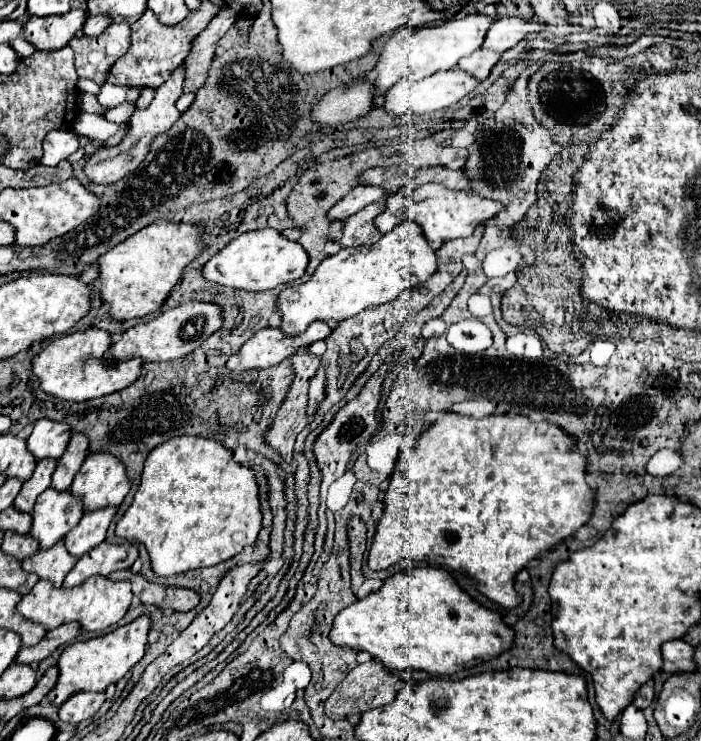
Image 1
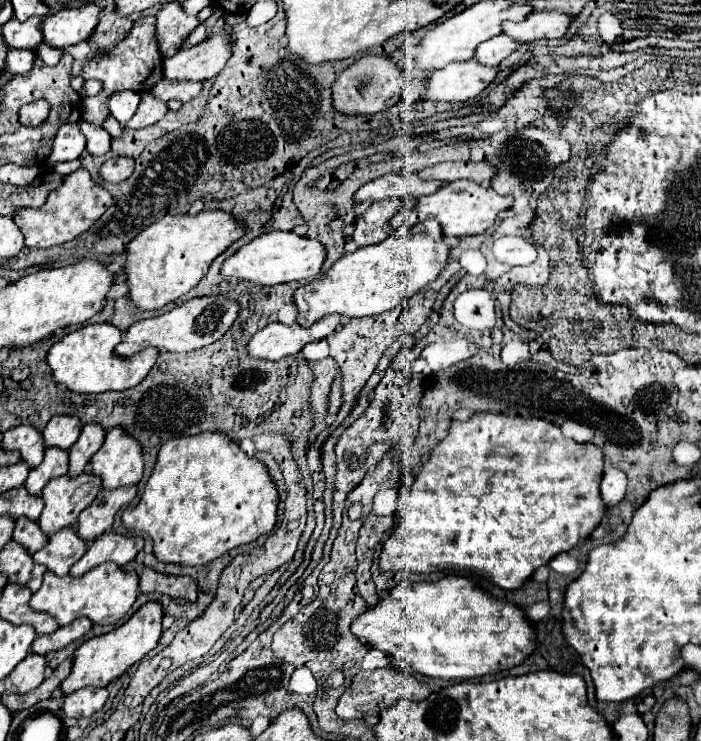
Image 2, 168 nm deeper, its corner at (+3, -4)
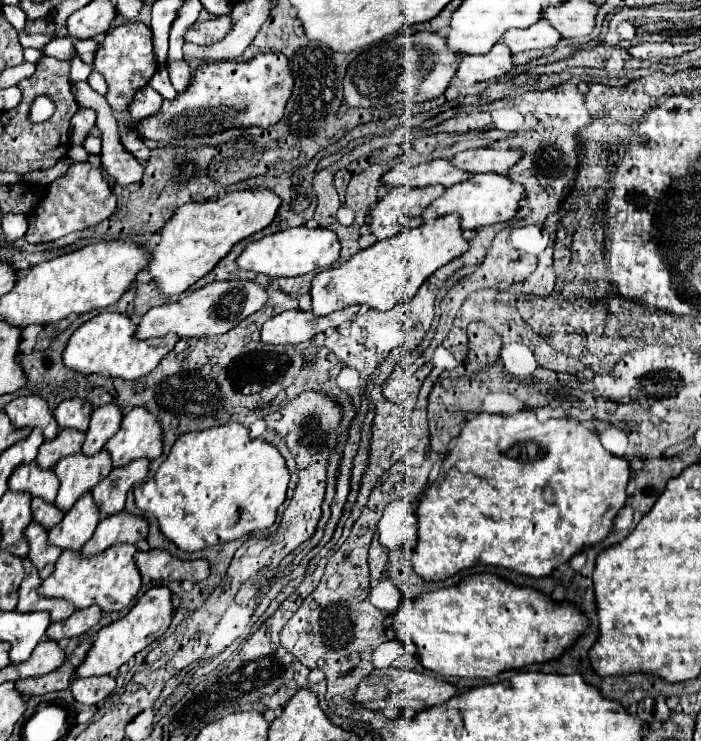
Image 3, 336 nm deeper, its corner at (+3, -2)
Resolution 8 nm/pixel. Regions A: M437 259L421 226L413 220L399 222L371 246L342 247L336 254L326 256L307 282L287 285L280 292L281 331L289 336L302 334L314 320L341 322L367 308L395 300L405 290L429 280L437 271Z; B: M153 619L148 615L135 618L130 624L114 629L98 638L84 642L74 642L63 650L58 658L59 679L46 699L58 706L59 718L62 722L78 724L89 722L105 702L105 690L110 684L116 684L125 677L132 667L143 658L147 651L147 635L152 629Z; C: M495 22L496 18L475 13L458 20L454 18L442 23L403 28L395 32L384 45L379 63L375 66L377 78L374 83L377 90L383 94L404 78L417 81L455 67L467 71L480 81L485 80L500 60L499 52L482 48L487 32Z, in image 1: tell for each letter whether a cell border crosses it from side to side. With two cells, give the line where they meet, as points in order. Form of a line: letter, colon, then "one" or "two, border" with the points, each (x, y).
A: one
B: two, border (103, 692), (78, 691), (73, 693), (59, 707)
C: two, border (481, 47), (465, 55), (457, 63), (458, 66)

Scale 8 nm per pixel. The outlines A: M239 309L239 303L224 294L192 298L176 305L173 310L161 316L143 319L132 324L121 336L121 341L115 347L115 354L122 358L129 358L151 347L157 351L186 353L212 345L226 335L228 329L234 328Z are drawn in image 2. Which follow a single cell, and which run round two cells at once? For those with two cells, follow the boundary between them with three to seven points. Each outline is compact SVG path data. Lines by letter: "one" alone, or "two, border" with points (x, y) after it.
A: one

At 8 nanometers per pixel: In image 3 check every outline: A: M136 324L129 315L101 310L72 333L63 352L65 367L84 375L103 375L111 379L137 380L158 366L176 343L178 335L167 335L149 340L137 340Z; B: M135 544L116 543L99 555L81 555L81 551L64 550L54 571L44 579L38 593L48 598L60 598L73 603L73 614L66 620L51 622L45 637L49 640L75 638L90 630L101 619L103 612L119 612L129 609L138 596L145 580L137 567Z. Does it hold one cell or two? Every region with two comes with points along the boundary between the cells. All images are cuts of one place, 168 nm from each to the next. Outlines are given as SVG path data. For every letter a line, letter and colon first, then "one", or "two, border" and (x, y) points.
A: one
B: two, border (75, 609), (95, 604), (103, 611)

